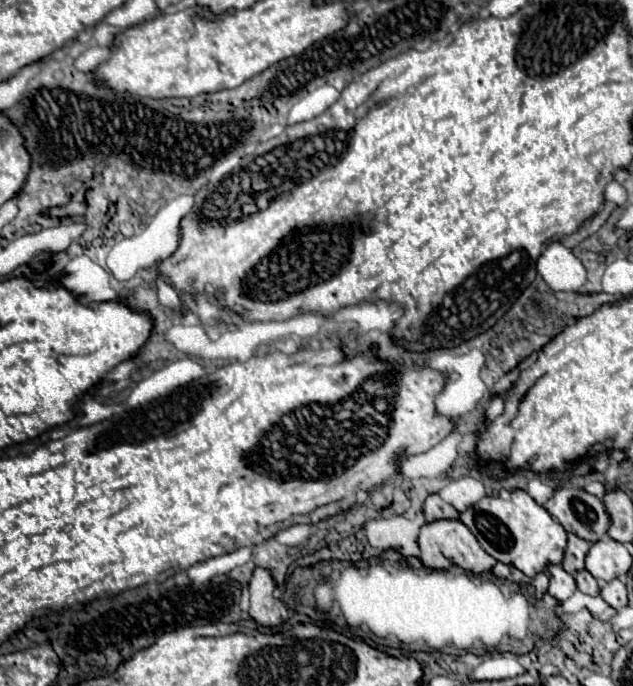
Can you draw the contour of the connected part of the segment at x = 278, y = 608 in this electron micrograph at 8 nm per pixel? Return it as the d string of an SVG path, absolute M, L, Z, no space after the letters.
M255 567L253 575L251 575L251 581L249 581L249 591L251 591L249 615L255 621L259 621L261 625L275 627L289 617L289 611L283 605L283 601L273 595L277 587L279 585L275 583L269 569Z

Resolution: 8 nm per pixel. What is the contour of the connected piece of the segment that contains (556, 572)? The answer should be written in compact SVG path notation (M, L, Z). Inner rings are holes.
M547 565L547 577L549 577L549 593L559 599L565 601L573 595L575 591L575 579L561 567L561 565Z

